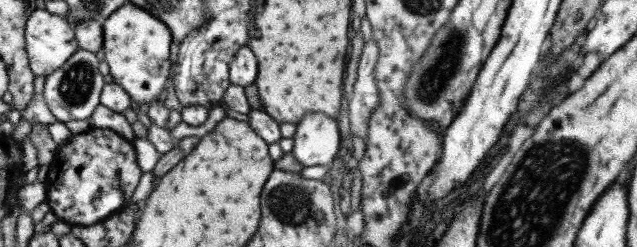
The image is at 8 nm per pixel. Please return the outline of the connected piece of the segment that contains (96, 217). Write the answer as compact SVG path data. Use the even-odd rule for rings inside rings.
M91 127L60 146L44 182L45 201L59 219L75 226L89 227L105 222L126 208L144 174L133 142L117 130Z

